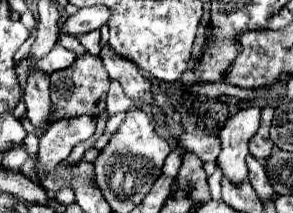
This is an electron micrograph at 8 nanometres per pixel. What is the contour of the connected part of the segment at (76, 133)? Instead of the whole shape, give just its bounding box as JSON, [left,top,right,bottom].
[40,115,96,165]

